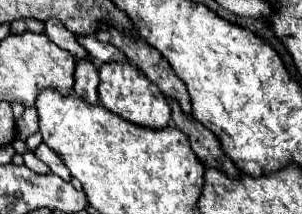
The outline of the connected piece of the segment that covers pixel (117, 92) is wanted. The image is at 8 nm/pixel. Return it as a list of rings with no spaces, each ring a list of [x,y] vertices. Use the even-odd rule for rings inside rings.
[[[131,62],[101,64],[99,80],[99,100],[107,110],[145,128],[165,128],[169,124],[169,100]]]

